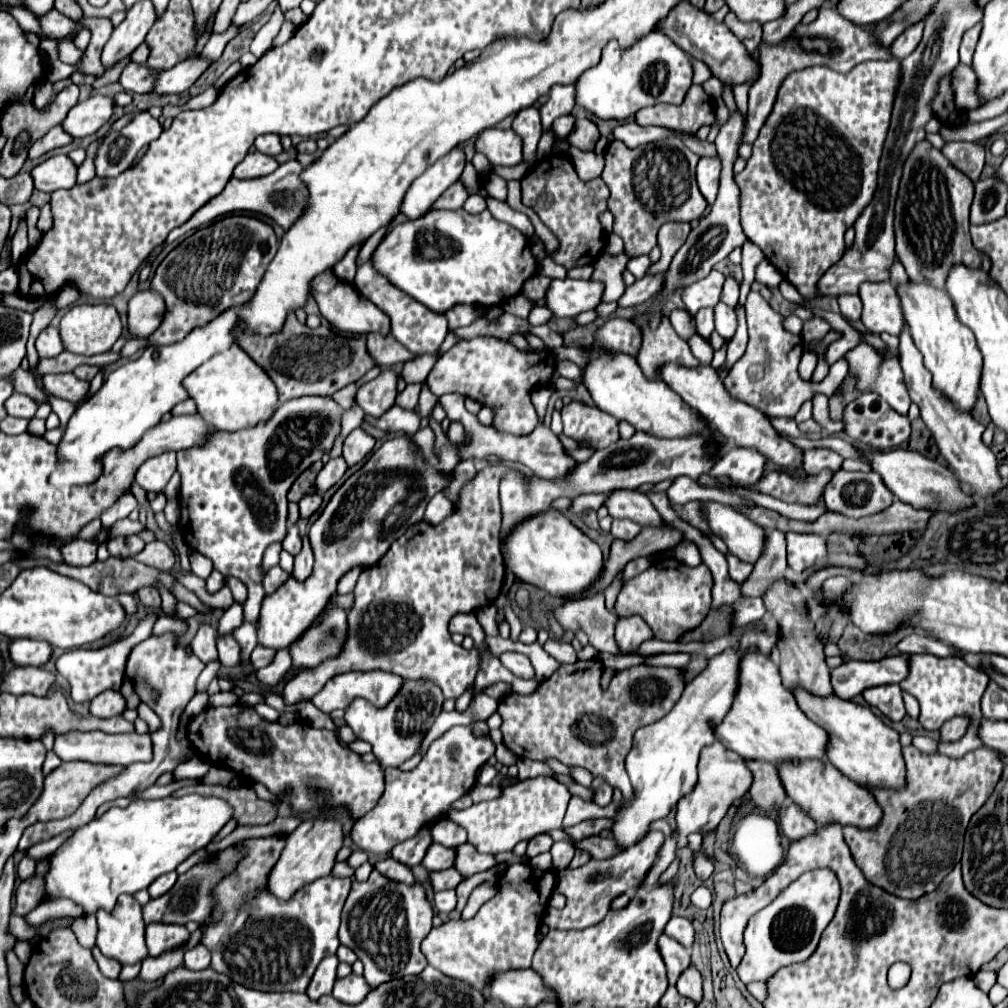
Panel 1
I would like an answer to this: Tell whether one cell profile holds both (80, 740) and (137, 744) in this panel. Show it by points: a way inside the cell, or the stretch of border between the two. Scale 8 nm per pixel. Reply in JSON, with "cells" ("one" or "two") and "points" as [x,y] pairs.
{"cells":"one","points":[[109,751]]}

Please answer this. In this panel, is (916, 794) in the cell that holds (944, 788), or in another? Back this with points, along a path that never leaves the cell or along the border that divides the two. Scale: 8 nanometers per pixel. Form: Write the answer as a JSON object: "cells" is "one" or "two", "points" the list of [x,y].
{"cells":"one","points":[[930,794]]}

